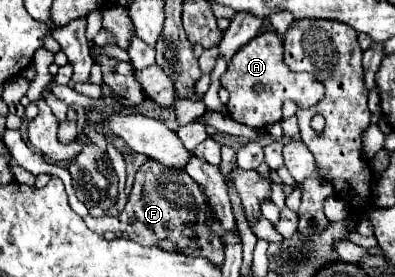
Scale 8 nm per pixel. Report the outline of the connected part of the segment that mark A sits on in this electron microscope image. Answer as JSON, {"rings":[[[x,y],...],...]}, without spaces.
{"rings":[[[266,31],[256,35],[238,51],[238,55],[232,57],[232,63],[222,75],[222,85],[230,91],[230,101],[226,107],[234,121],[262,129],[280,121],[284,101],[294,101],[298,107],[312,107],[324,97],[324,87],[320,87],[320,81],[316,81],[314,75],[290,71],[284,65],[282,55],[282,37],[274,31]]]}

